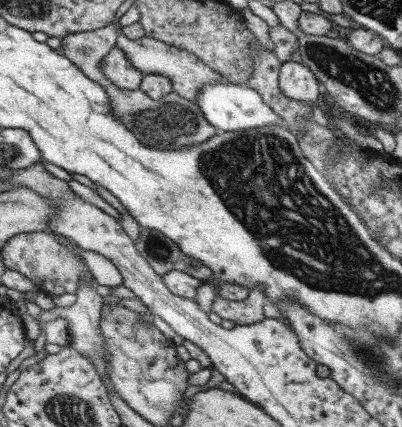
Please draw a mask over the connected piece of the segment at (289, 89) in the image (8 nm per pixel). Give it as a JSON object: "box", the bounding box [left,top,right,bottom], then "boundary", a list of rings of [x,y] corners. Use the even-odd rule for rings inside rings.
{"box":[278,61,322,102],"boundary":[[[291,61],[279,65],[278,89],[290,100],[309,102],[313,102],[322,90],[309,68]]]}

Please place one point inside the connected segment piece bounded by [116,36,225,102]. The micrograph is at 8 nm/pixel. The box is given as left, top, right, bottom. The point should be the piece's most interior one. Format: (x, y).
(185, 72)

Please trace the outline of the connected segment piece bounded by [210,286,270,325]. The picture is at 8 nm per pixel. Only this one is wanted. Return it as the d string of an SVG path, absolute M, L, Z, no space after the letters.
M255 286L249 290L246 299L242 301L232 301L215 296L210 311L223 320L229 320L233 325L251 325L263 320L263 308L269 303L263 290Z

